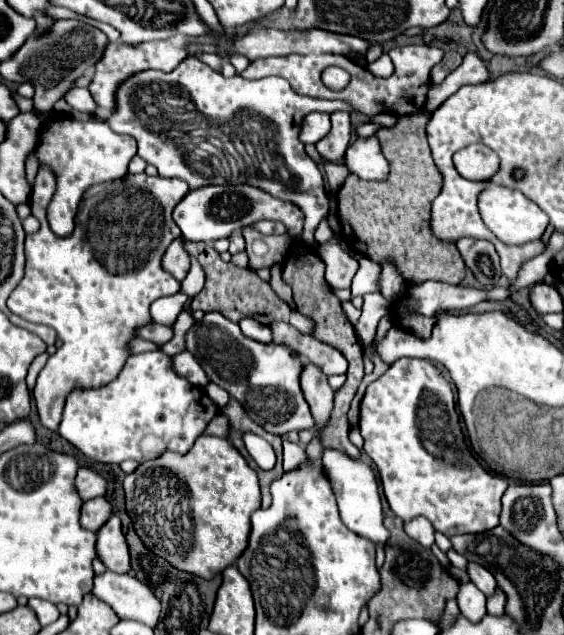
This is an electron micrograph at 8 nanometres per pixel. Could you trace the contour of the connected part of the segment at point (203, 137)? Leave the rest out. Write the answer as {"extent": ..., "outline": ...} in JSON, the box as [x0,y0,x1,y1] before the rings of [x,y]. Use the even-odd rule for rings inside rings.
{"extent":[108,58,352,246],"outline":[[[186,58],[172,72],[144,70],[128,78],[116,94],[116,114],[108,118],[108,124],[116,134],[132,136],[138,142],[138,156],[156,166],[158,176],[162,178],[182,178],[192,190],[214,184],[250,184],[262,188],[274,198],[296,204],[306,216],[302,238],[308,246],[316,246],[312,234],[318,222],[328,214],[328,200],[324,178],[316,162],[304,152],[304,144],[298,140],[298,134],[302,120],[310,112],[330,114],[336,110],[352,112],[350,104],[342,100],[300,96],[290,88],[288,80],[282,78],[246,80],[240,74],[224,78],[220,72],[212,70],[204,62],[196,58]],[[240,110],[252,110],[276,126],[276,150],[284,158],[288,170],[286,174],[274,174],[270,178],[246,176],[240,168],[230,168],[230,158],[224,154],[224,150],[214,148],[214,144],[210,142],[210,128],[214,128],[214,120],[230,120]]]}

